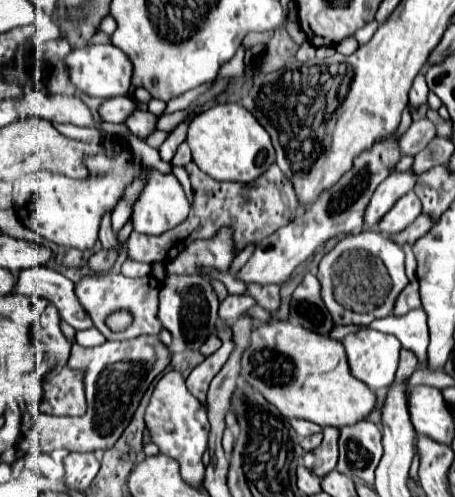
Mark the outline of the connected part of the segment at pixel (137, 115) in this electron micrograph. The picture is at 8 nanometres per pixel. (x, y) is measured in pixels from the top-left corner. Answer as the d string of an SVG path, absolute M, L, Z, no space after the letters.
M139 109L125 119L125 127L141 139L147 139L155 131L155 123L157 123L157 115L149 111L139 111Z

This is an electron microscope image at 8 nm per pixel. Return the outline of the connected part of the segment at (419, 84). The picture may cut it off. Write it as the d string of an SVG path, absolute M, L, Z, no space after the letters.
M419 73L419 75L415 77L413 87L411 87L411 93L409 93L409 103L411 103L411 107L417 107L417 105L421 105L421 103L427 103L427 93L429 93L429 89L427 89L427 85L425 85L425 77L423 77L423 73Z

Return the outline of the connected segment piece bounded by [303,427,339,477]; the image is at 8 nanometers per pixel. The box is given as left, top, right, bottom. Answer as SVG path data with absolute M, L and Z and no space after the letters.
M325 427L321 445L303 457L303 465L313 473L317 473L319 477L333 471L337 465L337 439L339 439L339 429Z

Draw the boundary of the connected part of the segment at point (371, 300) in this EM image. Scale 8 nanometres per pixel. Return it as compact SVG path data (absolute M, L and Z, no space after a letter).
M363 231L357 235L349 235L343 237L319 263L319 271L317 271L317 279L321 283L321 299L325 303L325 307L329 309L333 321L337 325L369 325L375 319L383 319L387 315L391 315L393 305L397 295L405 289L405 285L409 283L405 277L405 265L403 265L405 253L403 249L389 241L387 235L383 233L373 233L373 231Z

